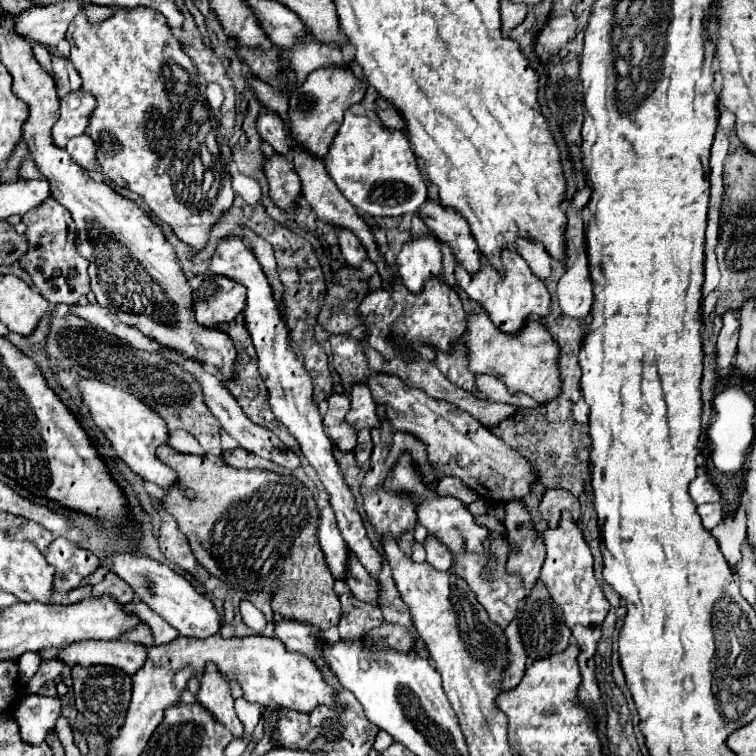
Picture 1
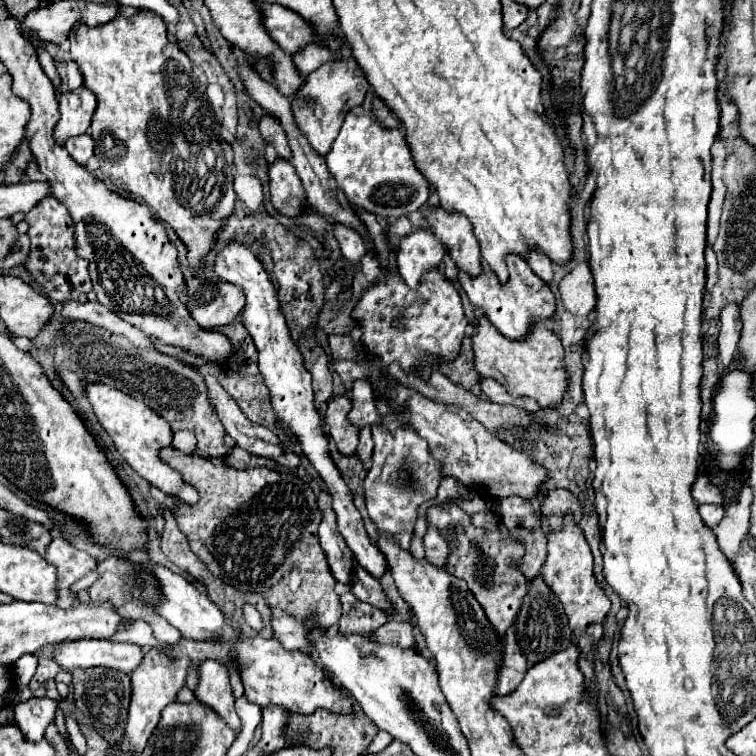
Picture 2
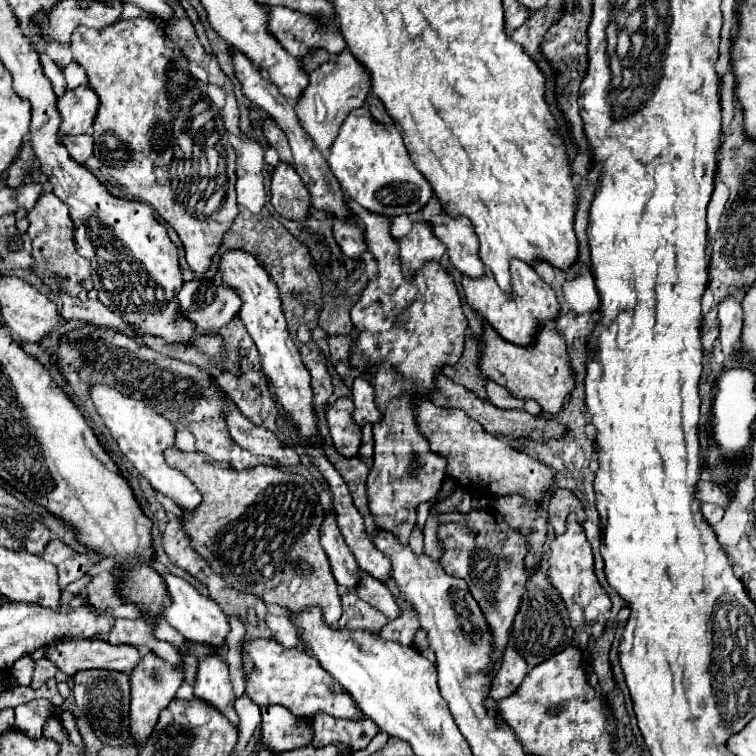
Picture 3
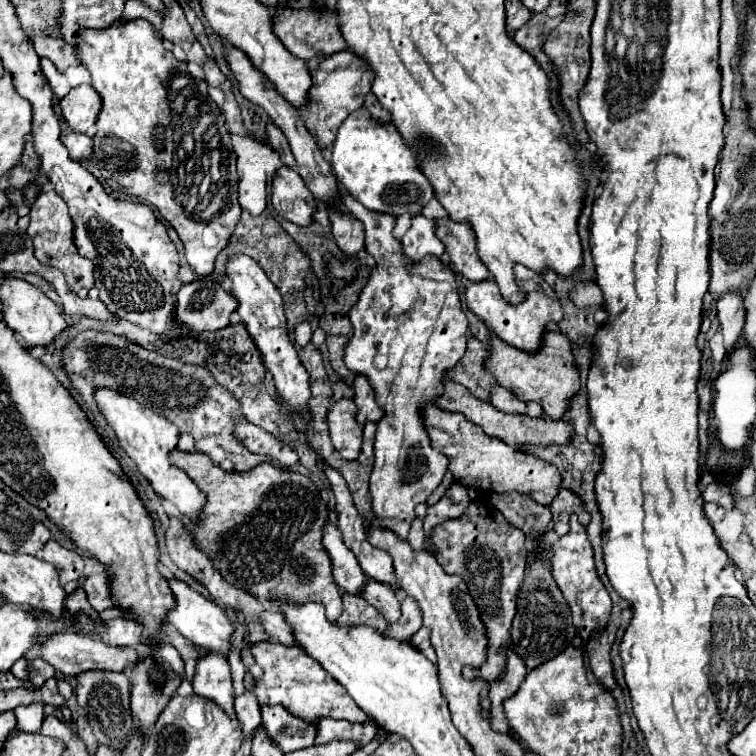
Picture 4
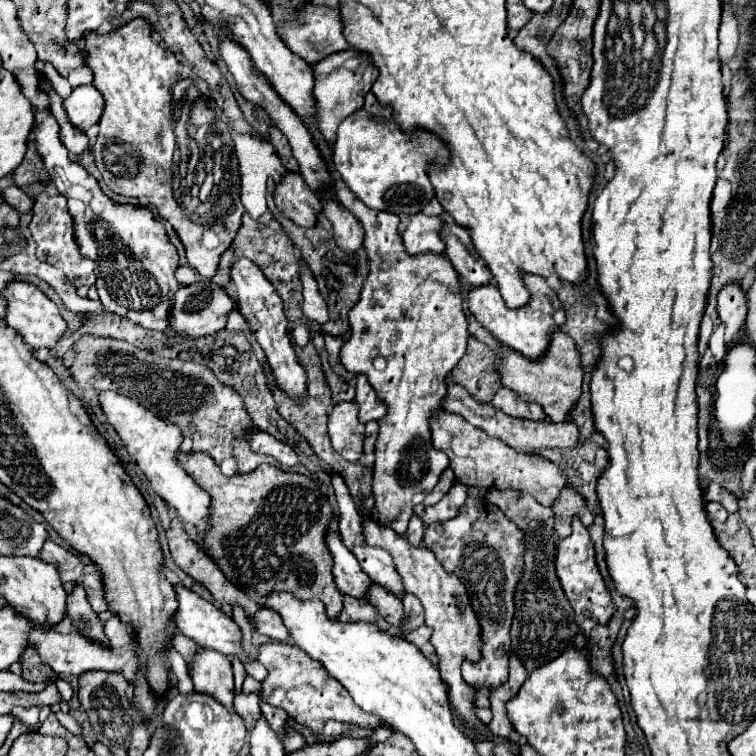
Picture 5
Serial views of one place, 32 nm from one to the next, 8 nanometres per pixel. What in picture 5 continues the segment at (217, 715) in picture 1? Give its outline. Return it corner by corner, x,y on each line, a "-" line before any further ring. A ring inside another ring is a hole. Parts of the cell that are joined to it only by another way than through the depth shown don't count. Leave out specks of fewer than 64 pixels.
200,650
192,662
194,692
212,696
224,708
234,708
234,680
230,658
216,650

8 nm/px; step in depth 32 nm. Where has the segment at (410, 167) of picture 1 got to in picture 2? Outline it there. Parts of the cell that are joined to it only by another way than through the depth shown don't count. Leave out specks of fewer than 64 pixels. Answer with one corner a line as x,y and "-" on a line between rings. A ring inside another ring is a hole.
356,106
346,114
340,134
326,154
326,166
348,202
374,216
408,216
428,200
428,182
416,168
412,152
408,152
404,132
400,128
384,128
366,106

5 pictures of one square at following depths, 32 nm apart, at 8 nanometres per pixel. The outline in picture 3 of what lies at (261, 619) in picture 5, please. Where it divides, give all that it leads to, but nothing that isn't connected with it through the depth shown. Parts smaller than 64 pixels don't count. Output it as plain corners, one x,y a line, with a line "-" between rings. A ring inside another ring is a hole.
268,614
266,620
268,620
268,628
272,632
272,638
278,640
284,648
302,648
304,650
304,644
300,644
300,634
296,632
296,624
292,624
292,618
288,614
282,614
282,616

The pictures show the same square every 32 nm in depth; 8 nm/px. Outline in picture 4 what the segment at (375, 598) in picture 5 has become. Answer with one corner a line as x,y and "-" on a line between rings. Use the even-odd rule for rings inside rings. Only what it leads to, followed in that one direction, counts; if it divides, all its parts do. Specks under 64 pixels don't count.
368,578
368,582
360,592
360,598
372,604
388,622
394,622
400,618
400,602
386,584
378,584
376,580

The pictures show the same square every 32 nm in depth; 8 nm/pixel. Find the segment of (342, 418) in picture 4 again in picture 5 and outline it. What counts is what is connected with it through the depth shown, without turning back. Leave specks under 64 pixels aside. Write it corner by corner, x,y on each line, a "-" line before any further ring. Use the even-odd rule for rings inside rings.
340,402
328,416
328,436
334,450
348,462
356,462
362,454
364,426
358,422
358,408
354,402

